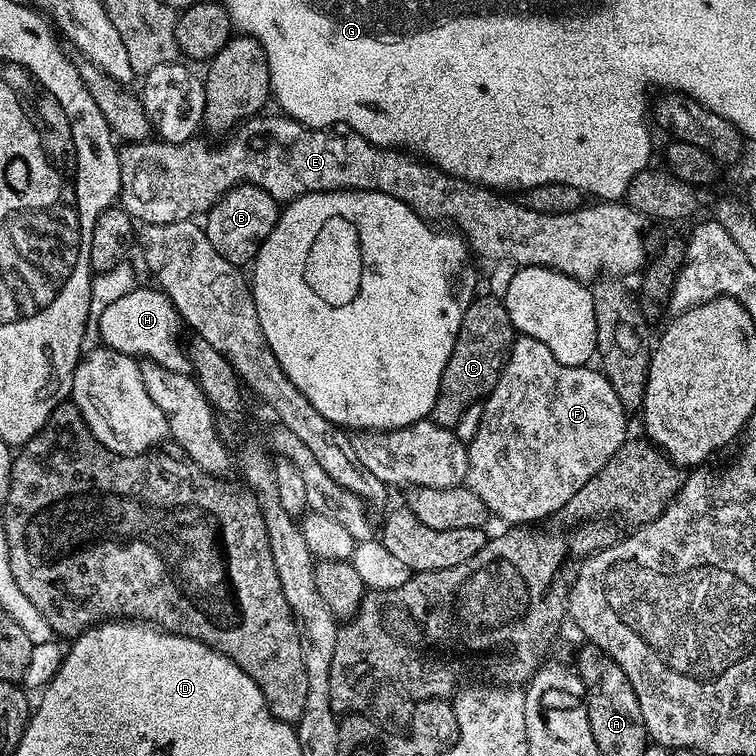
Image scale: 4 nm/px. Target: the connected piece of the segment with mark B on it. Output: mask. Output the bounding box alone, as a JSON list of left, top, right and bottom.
[202,182,281,266]

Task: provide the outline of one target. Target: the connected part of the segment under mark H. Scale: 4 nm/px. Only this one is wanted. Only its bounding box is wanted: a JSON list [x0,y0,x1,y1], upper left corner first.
[98,287,190,372]

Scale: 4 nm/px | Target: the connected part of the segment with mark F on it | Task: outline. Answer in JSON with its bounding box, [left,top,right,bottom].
[466,335,630,526]

